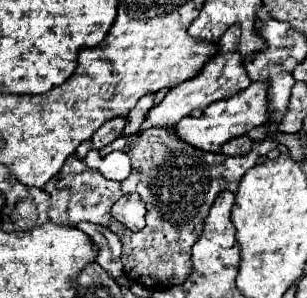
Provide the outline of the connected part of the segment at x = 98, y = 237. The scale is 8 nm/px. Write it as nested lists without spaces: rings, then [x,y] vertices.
[[[77,223],[77,229],[89,235],[93,245],[97,247],[97,257],[95,261],[111,275],[111,277],[121,277],[123,275],[123,265],[121,265],[121,241],[117,239],[115,233],[111,233],[107,227],[95,225],[95,223]]]

